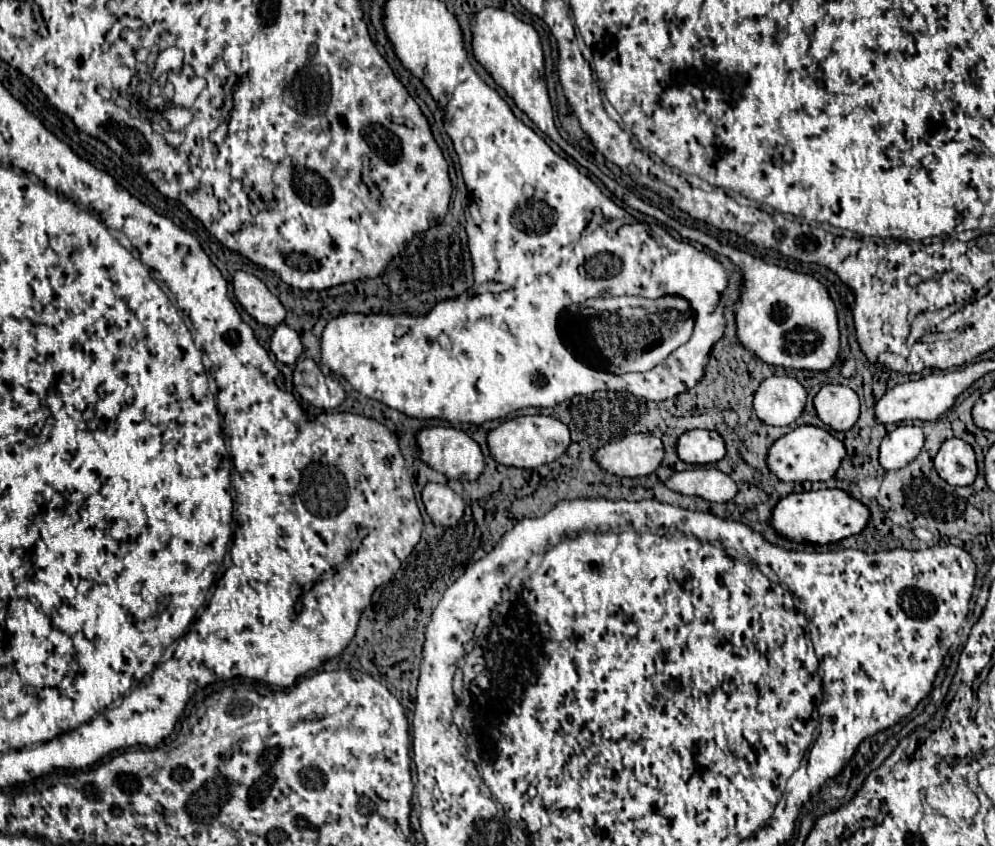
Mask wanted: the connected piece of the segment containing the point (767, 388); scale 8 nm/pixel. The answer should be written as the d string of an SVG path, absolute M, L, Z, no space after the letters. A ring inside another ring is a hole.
M769 377L755 391L753 409L767 425L791 425L805 407L807 393L791 377Z

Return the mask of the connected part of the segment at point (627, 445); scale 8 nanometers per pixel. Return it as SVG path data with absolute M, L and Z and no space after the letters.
M627 435L593 455L601 469L617 477L643 477L653 473L663 459L663 445L653 435Z

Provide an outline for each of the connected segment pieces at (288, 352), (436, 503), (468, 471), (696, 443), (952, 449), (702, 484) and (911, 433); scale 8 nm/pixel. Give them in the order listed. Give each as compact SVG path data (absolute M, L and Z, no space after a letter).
M285 323L277 325L275 333L271 337L271 351L275 353L275 357L281 363L293 365L299 359L301 351L303 351L303 345L301 345L301 339L299 339L297 331L287 327Z
M427 483L423 487L423 505L435 525L451 527L463 517L463 499L441 483Z
M425 427L417 431L415 435L419 451L421 451L421 461L425 461L429 467L435 471L447 475L449 479L459 479L459 481L473 481L481 475L483 471L483 455L481 447L461 429L453 427Z
M693 429L677 439L677 455L691 465L709 465L723 459L725 443L717 431Z
M947 439L933 459L937 475L949 485L971 485L977 477L975 453L961 439Z
M695 467L681 473L673 473L665 487L681 493L681 495L695 495L711 503L725 503L735 497L737 485L731 481L723 471L715 467Z
M899 425L887 433L879 447L879 463L893 471L913 461L923 447L923 431L917 425Z

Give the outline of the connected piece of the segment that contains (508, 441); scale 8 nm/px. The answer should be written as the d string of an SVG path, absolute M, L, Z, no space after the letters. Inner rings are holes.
M547 415L507 419L499 427L487 433L487 445L489 445L491 457L501 465L521 467L521 469L533 469L533 467L555 461L557 457L565 453L569 443L571 443L569 429L555 417L547 417Z

